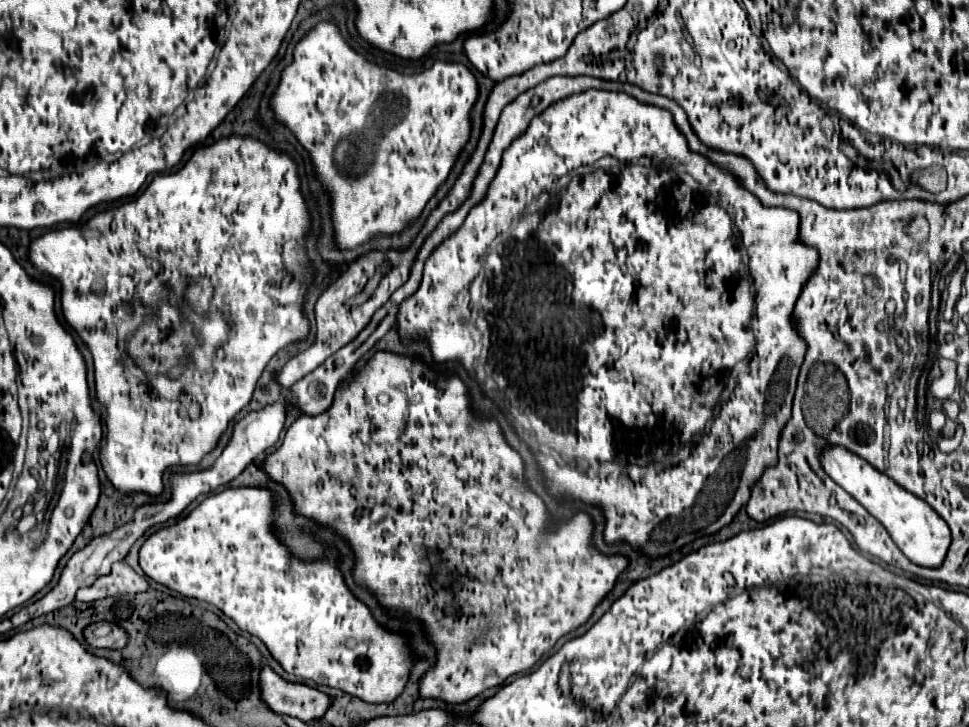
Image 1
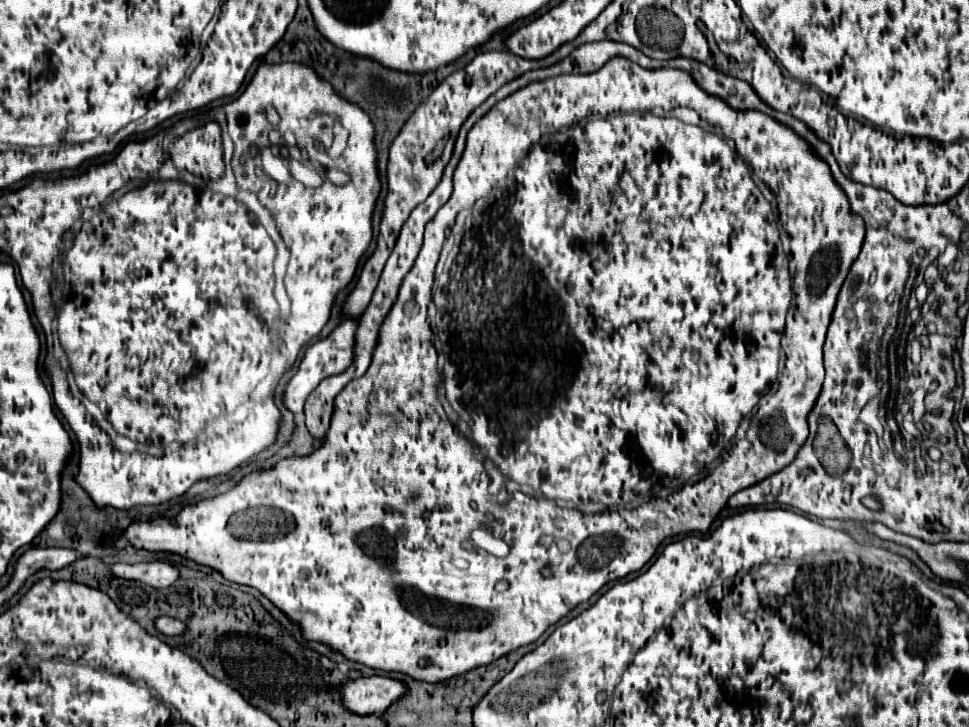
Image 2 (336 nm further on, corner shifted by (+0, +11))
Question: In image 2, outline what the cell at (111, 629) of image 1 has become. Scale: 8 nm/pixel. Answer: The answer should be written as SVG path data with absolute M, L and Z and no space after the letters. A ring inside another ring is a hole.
M160 617L156 621L156 627L164 635L180 635L180 633L186 631L186 625L182 621L178 621L178 619L172 619L172 617Z

